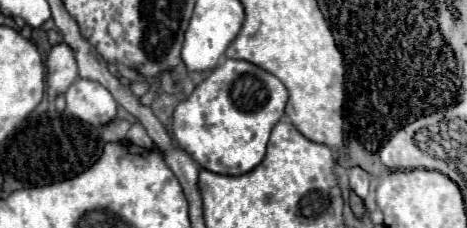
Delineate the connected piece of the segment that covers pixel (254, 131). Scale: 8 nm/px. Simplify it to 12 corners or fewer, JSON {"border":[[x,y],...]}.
{"border":[[225,59],[173,115],[205,169],[243,175],[265,157],[287,95]]}

